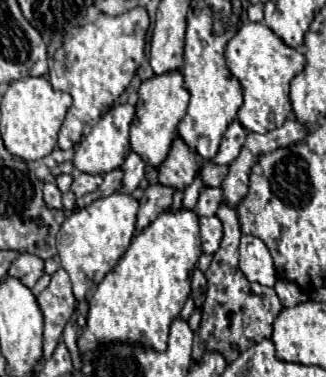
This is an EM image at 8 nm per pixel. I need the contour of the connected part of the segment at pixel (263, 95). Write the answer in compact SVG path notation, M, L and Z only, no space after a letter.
M249 22L227 42L225 62L243 88L243 104L237 112L243 128L259 134L279 128L291 114L289 82L305 68L305 56L301 50L287 46L267 24Z

